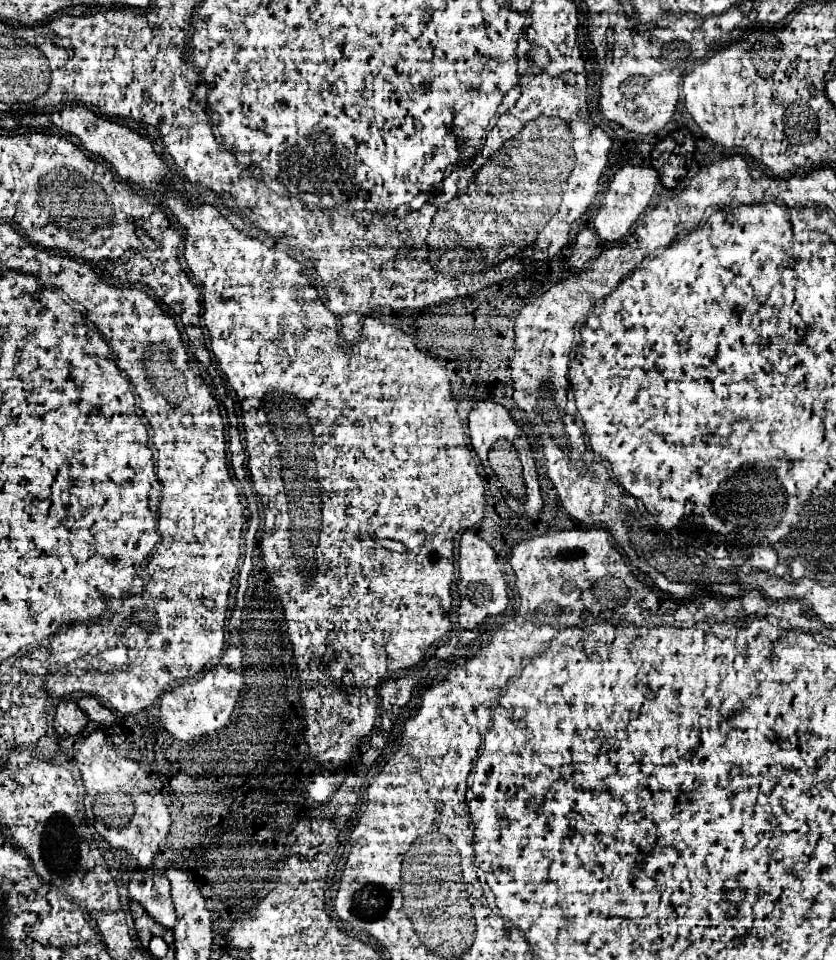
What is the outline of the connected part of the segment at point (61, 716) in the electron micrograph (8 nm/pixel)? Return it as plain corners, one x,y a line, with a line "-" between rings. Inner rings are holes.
64,701
58,705
54,729
60,737
72,737
78,735
88,723
88,717
82,713
82,709
74,701

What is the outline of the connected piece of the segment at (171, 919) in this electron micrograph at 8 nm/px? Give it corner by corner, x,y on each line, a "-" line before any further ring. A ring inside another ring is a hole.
138,871
132,875
128,891
130,899
140,903
156,923
174,929
176,911
170,899
170,881
164,875
148,875

